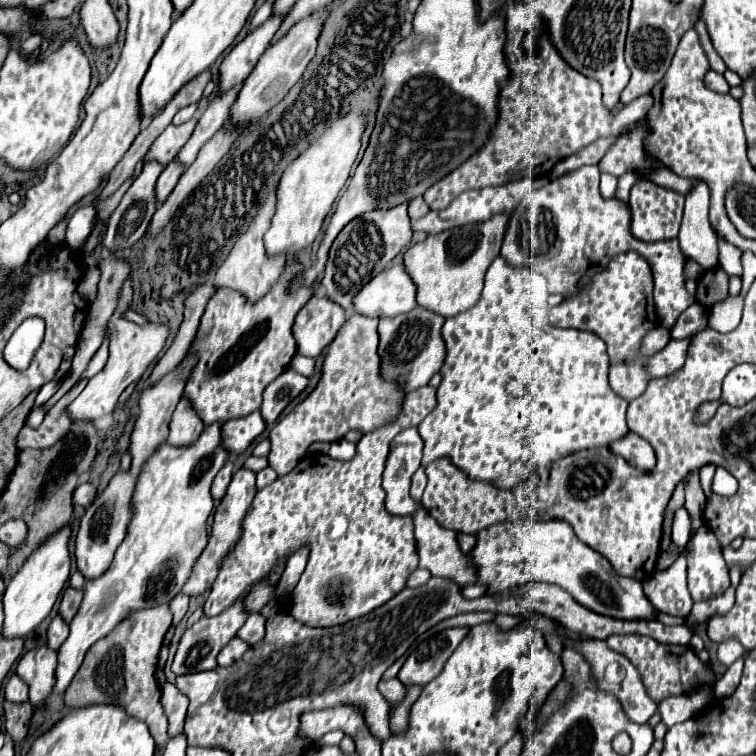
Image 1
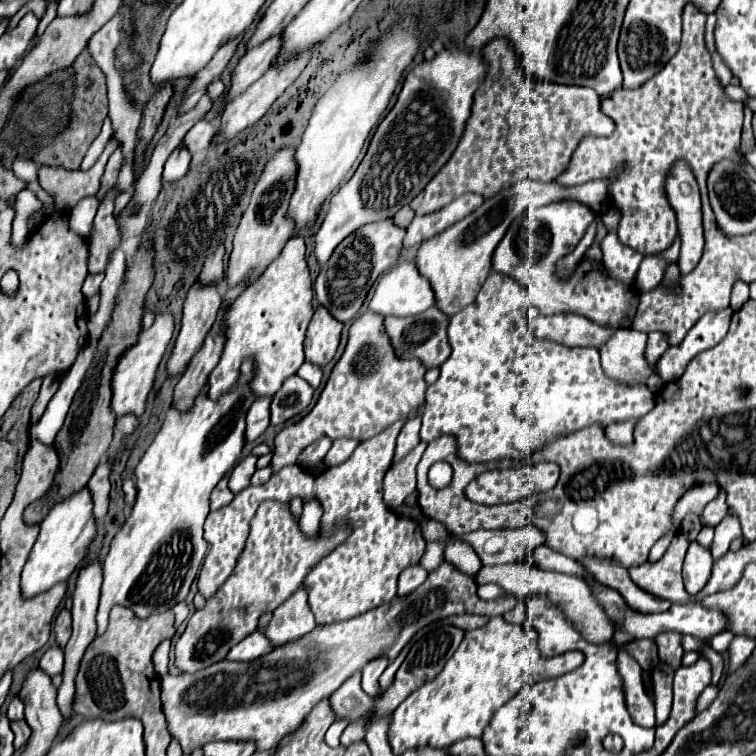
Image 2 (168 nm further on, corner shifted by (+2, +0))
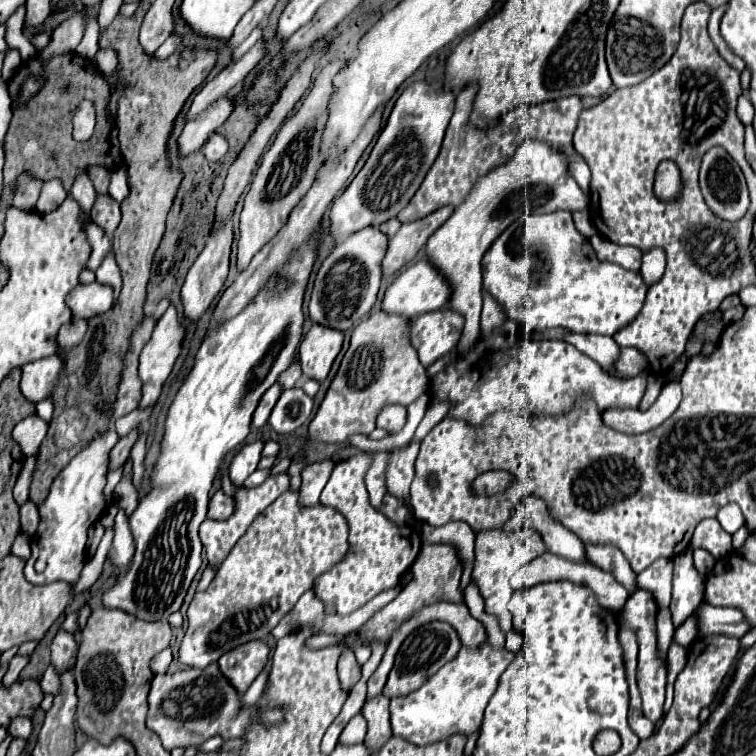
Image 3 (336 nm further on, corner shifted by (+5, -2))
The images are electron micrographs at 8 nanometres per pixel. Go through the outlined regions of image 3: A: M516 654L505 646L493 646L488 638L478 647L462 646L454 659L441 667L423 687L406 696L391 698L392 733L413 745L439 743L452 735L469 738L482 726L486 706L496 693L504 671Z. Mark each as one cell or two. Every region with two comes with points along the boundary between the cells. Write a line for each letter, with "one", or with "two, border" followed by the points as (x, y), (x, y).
A: one

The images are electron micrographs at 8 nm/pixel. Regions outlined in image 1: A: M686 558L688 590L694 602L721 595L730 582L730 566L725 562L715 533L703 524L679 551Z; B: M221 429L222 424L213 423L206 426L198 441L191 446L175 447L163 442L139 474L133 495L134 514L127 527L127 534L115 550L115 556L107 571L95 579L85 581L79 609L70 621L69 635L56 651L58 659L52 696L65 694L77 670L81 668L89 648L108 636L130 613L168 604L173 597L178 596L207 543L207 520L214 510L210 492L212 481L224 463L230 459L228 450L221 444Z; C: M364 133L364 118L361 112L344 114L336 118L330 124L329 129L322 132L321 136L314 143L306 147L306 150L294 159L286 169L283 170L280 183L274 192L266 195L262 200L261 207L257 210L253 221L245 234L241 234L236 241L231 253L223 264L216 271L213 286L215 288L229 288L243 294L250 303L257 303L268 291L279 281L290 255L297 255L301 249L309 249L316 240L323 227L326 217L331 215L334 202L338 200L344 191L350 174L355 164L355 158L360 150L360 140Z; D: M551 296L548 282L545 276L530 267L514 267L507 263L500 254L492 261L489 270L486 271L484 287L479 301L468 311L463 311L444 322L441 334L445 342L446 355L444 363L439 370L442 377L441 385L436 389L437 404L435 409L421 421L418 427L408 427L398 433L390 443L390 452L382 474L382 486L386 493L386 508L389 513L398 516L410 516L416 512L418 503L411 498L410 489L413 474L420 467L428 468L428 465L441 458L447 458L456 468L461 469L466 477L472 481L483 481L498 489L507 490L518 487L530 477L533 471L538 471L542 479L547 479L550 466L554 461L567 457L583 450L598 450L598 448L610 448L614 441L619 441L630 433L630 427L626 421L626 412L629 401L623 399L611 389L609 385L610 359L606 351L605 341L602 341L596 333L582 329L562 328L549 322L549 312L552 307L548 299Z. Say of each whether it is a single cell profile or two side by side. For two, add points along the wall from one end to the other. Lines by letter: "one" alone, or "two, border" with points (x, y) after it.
A: one
B: one
C: two, border (275, 191), (274, 211), (263, 236), (263, 245), (267, 255), (288, 257)
D: two, border (418, 427), (418, 434), (423, 441), (421, 466)

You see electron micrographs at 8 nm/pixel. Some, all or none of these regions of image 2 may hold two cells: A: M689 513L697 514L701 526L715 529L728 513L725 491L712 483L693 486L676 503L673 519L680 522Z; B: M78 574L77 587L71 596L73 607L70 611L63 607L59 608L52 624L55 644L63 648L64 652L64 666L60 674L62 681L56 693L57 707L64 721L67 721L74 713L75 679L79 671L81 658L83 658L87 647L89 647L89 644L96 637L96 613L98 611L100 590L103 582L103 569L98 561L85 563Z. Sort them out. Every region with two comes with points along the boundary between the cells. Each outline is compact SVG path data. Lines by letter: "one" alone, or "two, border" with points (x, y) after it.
A: two, border (720, 490), (708, 503), (698, 516)
B: two, border (70, 611), (71, 633), (63, 648)

